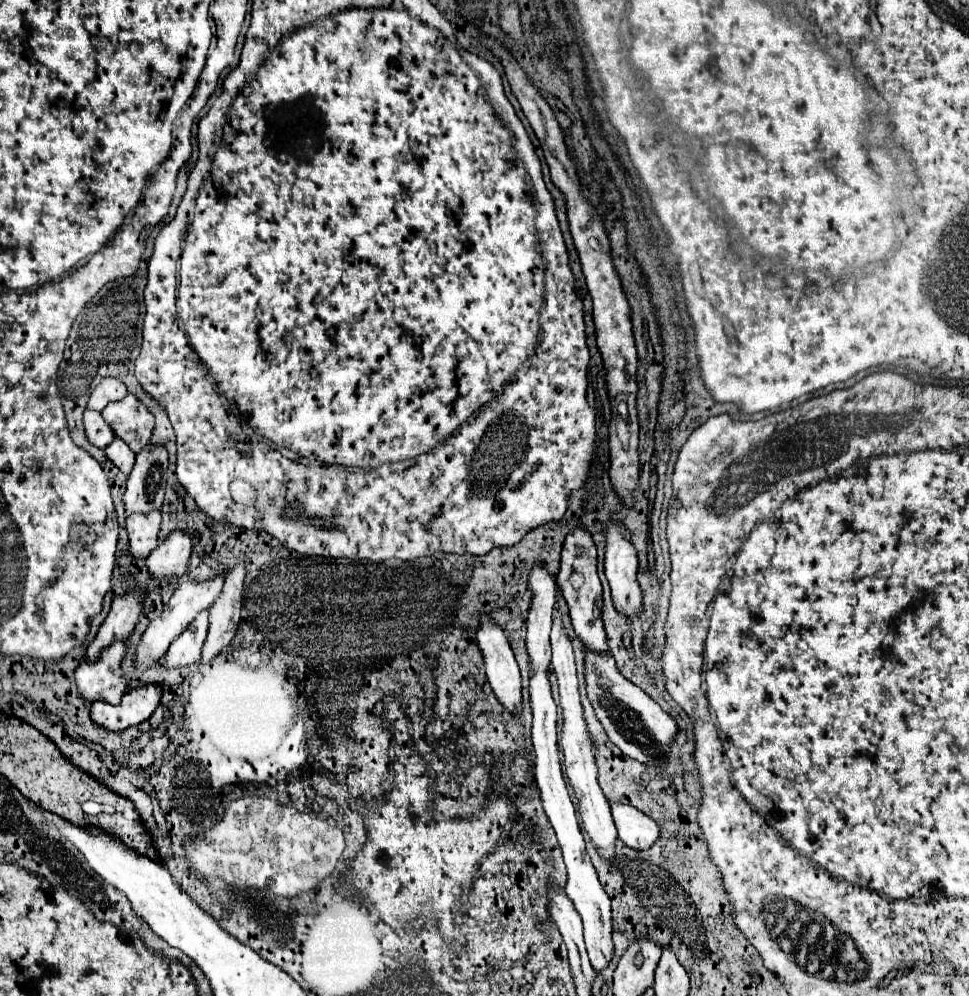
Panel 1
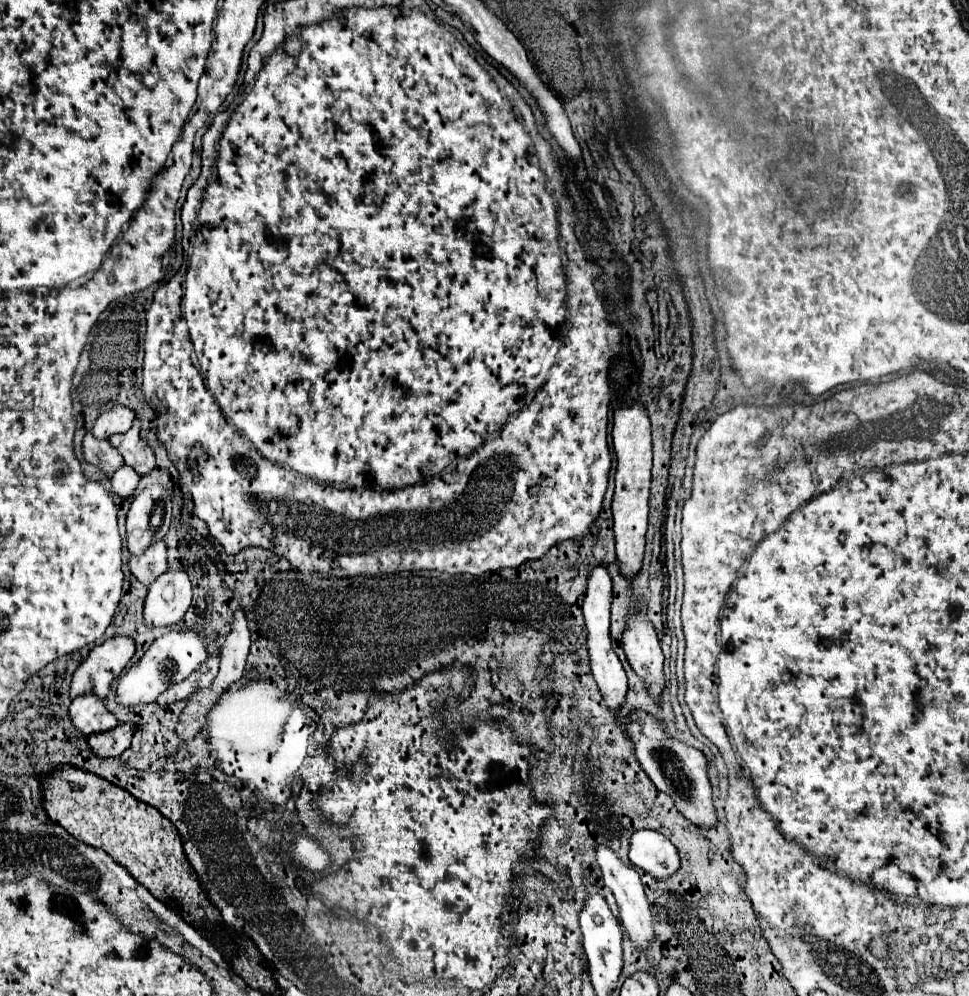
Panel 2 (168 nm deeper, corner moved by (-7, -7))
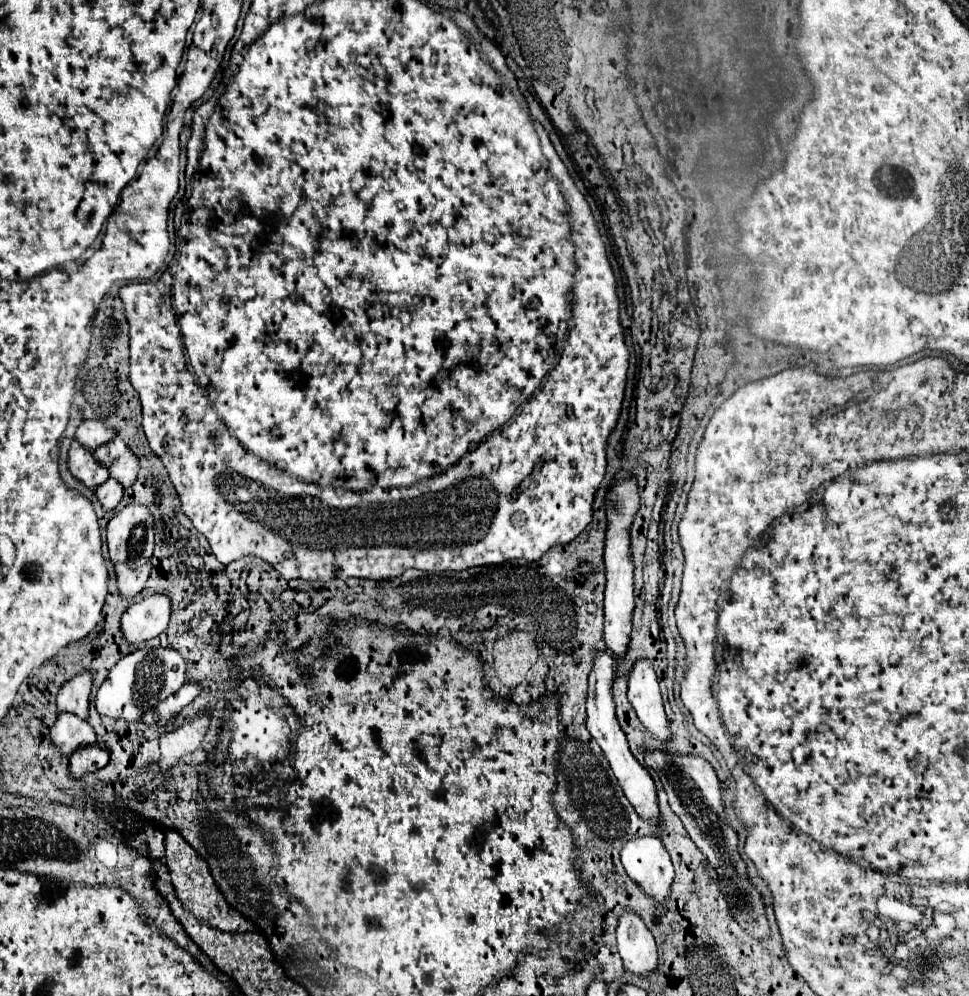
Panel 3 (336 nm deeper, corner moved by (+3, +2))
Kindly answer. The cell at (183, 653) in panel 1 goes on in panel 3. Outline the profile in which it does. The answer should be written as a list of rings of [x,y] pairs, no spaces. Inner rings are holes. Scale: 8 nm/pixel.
[[[185,682],[185,686],[175,694],[169,696],[165,702],[161,702],[159,706],[155,706],[147,716],[145,716],[145,724],[149,726],[167,726],[171,724],[171,720],[189,704],[195,700],[195,696],[199,694],[199,684],[191,684]]]

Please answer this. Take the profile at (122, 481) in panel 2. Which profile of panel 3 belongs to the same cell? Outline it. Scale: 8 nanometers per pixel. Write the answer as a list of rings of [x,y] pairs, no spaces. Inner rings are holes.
[[[109,478],[105,484],[101,484],[95,490],[95,496],[99,498],[103,510],[111,512],[111,510],[115,510],[119,506],[119,502],[123,498],[123,490],[121,490],[121,486],[117,486],[117,482],[113,482],[113,478]]]

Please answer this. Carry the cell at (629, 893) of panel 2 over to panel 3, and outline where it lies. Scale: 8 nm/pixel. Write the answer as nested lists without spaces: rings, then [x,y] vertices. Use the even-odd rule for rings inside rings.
[[[625,912],[617,926],[617,944],[625,970],[647,976],[657,970],[657,948],[647,926],[635,914]]]

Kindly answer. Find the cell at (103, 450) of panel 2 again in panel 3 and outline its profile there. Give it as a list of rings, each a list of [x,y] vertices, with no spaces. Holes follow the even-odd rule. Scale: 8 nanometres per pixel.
[[[73,442],[69,448],[67,468],[73,478],[83,482],[91,490],[101,486],[109,478],[109,472],[103,466],[99,466],[97,462],[93,462],[93,454],[89,454],[89,450],[85,450],[77,442]]]

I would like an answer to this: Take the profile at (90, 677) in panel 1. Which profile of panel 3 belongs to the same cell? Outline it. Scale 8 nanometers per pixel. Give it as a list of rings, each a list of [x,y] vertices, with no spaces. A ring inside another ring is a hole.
[[[59,714],[55,726],[51,728],[51,740],[53,746],[59,748],[59,752],[69,758],[77,748],[95,744],[95,732],[87,722],[81,722],[75,714]]]

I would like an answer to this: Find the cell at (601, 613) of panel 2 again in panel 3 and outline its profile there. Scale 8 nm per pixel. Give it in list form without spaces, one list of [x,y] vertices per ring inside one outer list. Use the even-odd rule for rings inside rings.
[[[597,652],[593,670],[589,674],[589,696],[587,696],[587,722],[585,722],[585,726],[591,732],[591,736],[597,740],[597,744],[601,746],[603,754],[607,756],[609,766],[611,766],[613,774],[617,776],[619,786],[621,786],[623,794],[627,796],[627,800],[631,802],[631,806],[635,808],[635,812],[645,822],[659,828],[661,818],[659,818],[659,806],[657,806],[657,788],[653,784],[651,774],[633,758],[633,754],[627,746],[625,734],[619,728],[619,722],[617,722],[617,716],[615,716],[615,704],[613,704],[613,698],[611,698],[613,680],[615,680],[615,662],[613,662],[611,654],[609,652]]]

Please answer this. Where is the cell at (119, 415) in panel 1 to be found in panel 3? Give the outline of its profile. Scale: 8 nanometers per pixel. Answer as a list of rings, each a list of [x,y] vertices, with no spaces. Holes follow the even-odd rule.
[[[113,438],[109,444],[99,446],[93,454],[95,462],[109,468],[109,476],[115,478],[123,488],[129,488],[139,472],[139,462],[129,446],[121,438]]]

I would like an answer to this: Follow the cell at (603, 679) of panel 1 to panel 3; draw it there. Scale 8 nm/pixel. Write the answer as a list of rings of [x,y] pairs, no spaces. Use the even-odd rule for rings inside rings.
[[[665,752],[645,754],[645,764],[653,768],[663,784],[663,790],[669,796],[671,810],[681,818],[685,830],[697,848],[705,854],[707,862],[715,868],[719,876],[719,890],[727,898],[731,914],[735,922],[753,938],[767,940],[771,936],[771,928],[767,924],[765,906],[761,890],[755,888],[747,876],[747,864],[737,852],[737,832],[729,824],[725,816],[723,804],[723,784],[715,776],[711,764],[699,756],[675,756]]]

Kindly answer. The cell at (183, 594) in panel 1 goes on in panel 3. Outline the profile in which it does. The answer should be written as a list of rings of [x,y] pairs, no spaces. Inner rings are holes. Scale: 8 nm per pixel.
[[[139,648],[129,656],[123,656],[111,668],[107,680],[101,684],[97,692],[95,708],[101,716],[109,716],[125,722],[137,722],[145,716],[147,710],[155,708],[169,694],[175,694],[183,686],[183,682],[185,682],[185,660],[177,650]]]

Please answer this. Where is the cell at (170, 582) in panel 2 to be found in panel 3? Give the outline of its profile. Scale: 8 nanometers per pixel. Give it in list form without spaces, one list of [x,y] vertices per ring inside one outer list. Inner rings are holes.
[[[153,594],[153,596],[145,596],[141,602],[129,606],[121,618],[121,634],[129,644],[139,644],[145,640],[151,640],[155,636],[159,636],[167,624],[169,624],[169,614],[171,614],[171,604],[169,598],[165,594]]]

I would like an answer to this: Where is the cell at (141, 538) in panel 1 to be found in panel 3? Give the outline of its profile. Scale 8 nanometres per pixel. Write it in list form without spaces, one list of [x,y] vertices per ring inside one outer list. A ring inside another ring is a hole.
[[[117,564],[115,566],[115,578],[117,578],[117,594],[121,594],[123,598],[131,600],[135,598],[143,588],[145,582],[149,578],[151,572],[151,564],[145,566],[145,570],[129,570],[127,566]]]

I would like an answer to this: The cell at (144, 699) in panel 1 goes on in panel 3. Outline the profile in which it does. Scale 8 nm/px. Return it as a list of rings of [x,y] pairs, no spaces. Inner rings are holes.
[[[87,746],[85,750],[77,750],[77,754],[69,758],[69,774],[73,780],[83,780],[85,774],[101,770],[107,764],[109,764],[109,754],[105,748]]]

